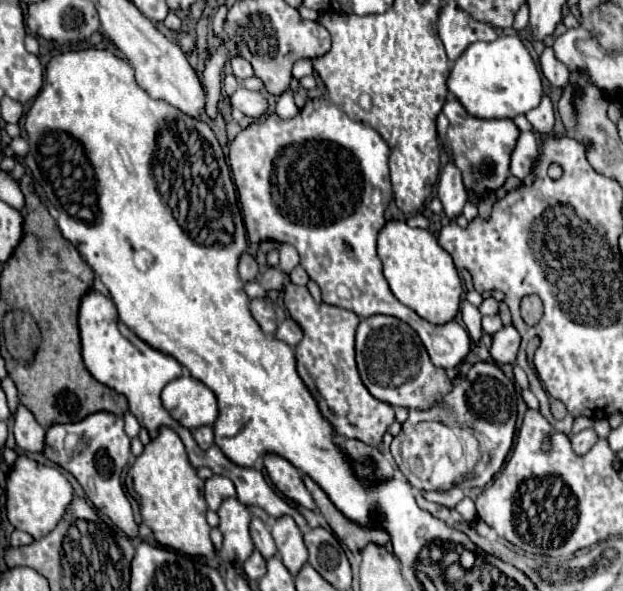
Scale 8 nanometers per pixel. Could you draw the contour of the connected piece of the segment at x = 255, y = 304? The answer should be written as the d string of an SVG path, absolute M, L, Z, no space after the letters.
M255 298L251 300L251 314L253 318L259 322L261 330L269 336L275 336L275 330L277 330L277 316L275 316L275 310L271 304L267 304L265 300L261 298Z

